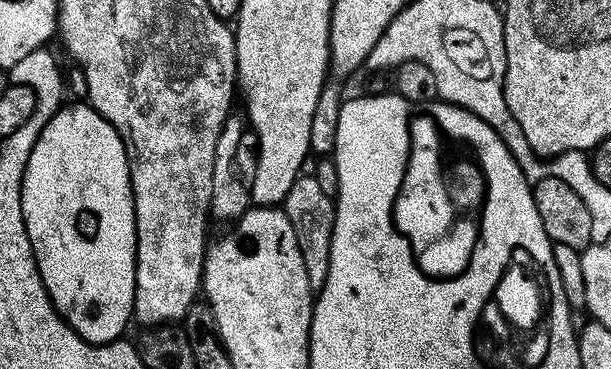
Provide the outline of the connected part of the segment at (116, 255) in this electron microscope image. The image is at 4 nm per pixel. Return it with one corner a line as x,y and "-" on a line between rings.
82,103
60,108
41,130
23,175
21,210
41,282
59,317
85,342
107,344
126,333
135,311
135,203
121,134
90,103

